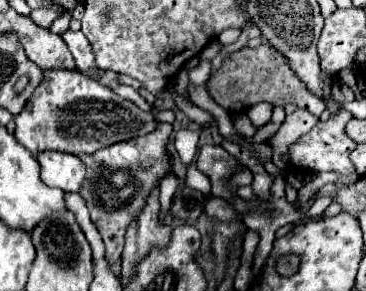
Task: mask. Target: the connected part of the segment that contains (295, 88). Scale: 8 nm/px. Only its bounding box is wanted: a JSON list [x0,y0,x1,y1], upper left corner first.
[206,44,326,116]

